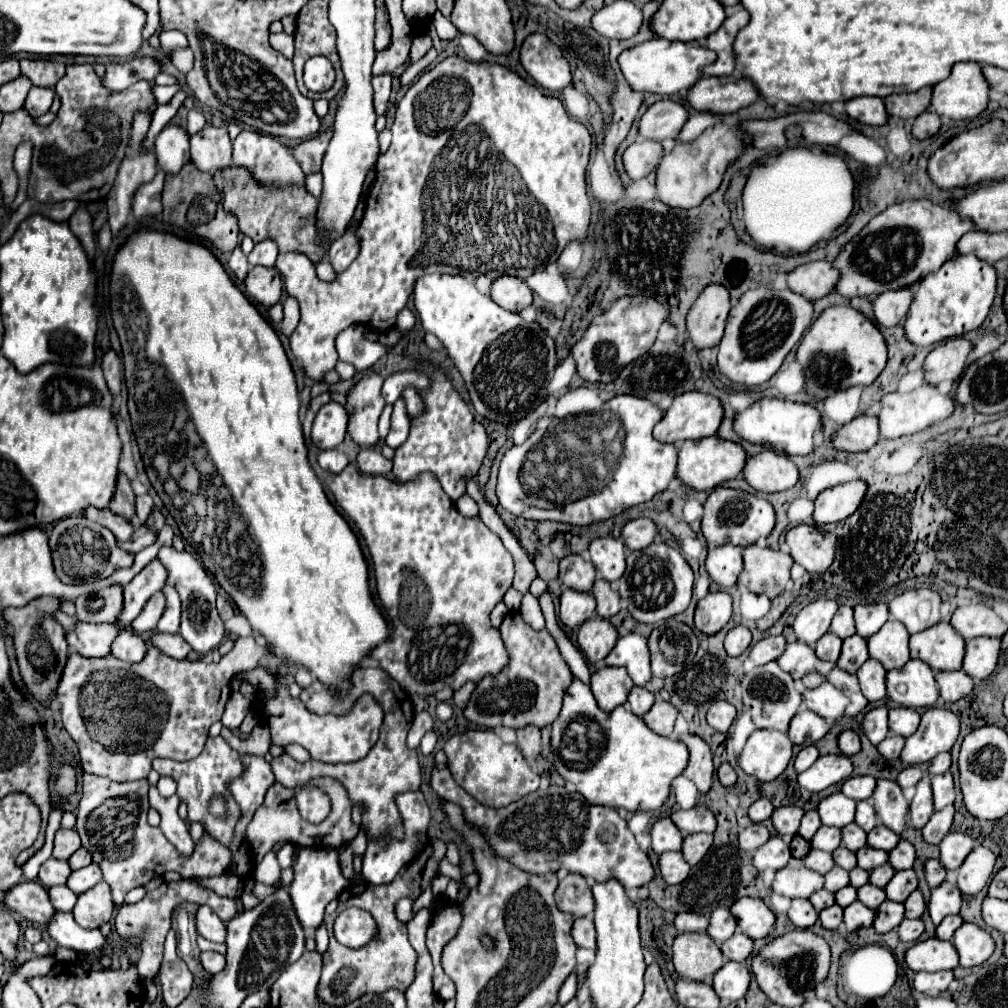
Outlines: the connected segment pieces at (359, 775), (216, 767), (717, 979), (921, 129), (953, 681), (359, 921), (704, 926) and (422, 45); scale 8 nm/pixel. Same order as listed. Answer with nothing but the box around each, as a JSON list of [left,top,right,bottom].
[[272,668,420,840],[152,736,242,844],[712,962,752,1002],[912,110,942,140],[936,670,974,702],[334,908,376,948],[674,912,708,932],[394,35,432,77]]

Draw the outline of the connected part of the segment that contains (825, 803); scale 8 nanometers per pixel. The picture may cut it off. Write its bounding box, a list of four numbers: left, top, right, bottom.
[818,792,856,828]

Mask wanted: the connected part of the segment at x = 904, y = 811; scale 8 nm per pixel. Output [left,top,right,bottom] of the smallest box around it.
[872,780,908,834]

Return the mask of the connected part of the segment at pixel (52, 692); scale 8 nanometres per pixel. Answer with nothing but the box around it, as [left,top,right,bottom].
[4,596,68,706]

